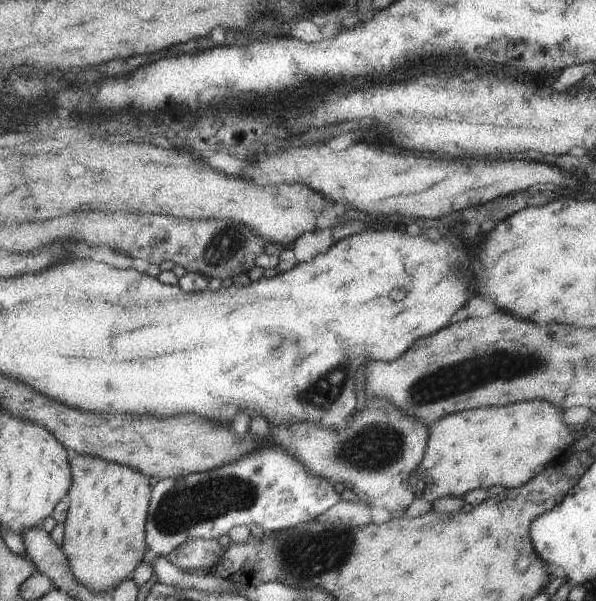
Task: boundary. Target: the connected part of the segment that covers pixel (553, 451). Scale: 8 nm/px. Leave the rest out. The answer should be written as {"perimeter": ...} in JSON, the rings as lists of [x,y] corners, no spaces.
{"perimeter":[[[531,400],[503,408],[463,410],[441,418],[441,422],[437,420],[425,444],[425,458],[415,470],[415,498],[431,504],[441,496],[461,496],[471,488],[489,488],[495,484],[503,488],[523,486],[545,470],[545,466],[569,460],[573,454],[573,432],[567,428],[563,412],[565,408],[551,402]]]}

